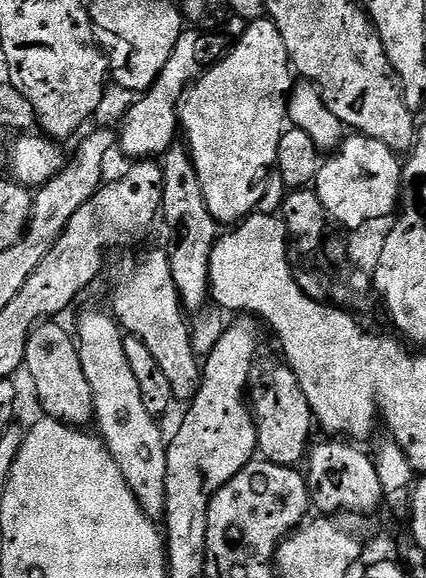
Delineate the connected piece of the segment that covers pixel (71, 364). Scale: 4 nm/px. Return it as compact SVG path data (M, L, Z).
M44 321L33 331L26 345L24 367L32 378L32 387L44 406L43 414L70 427L87 428L94 419L94 397L90 393L90 381L82 369L80 348L71 330L59 327L59 322Z

